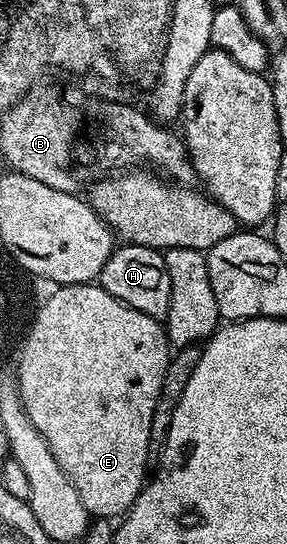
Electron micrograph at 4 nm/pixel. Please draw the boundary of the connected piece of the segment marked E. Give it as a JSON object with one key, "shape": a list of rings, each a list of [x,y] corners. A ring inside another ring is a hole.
{"shape":[[[85,283],[83,285],[62,285],[51,290],[53,293],[45,299],[44,303],[37,308],[38,319],[30,327],[28,347],[19,351],[20,377],[18,376],[18,388],[20,401],[24,410],[28,412],[30,423],[46,439],[50,447],[50,455],[58,459],[58,467],[66,471],[70,483],[74,483],[74,491],[78,491],[78,499],[86,507],[86,511],[96,519],[120,519],[127,513],[134,499],[138,499],[141,489],[146,484],[146,474],[150,466],[147,463],[147,448],[150,444],[150,425],[154,418],[156,404],[162,391],[162,383],[166,375],[166,367],[170,360],[170,346],[165,326],[156,321],[150,315],[114,299],[110,291],[106,291],[99,283]]]}

